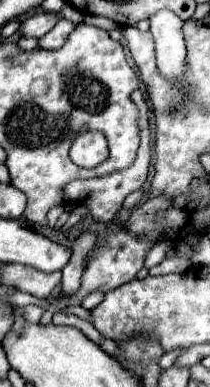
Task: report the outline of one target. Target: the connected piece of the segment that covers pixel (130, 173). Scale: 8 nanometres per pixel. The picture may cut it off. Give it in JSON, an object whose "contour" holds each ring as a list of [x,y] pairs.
{"contour":[[[137,89],[135,93],[131,93],[131,101],[137,105],[139,109],[139,133],[141,133],[141,145],[139,145],[139,153],[135,163],[125,169],[125,171],[117,171],[113,175],[107,177],[99,177],[99,179],[89,179],[89,181],[71,181],[63,187],[63,199],[65,203],[77,203],[77,205],[85,205],[89,215],[97,221],[97,223],[109,223],[113,221],[115,213],[121,209],[125,197],[133,191],[139,191],[147,179],[147,171],[149,171],[149,109],[147,103],[143,99],[143,93]]]}

